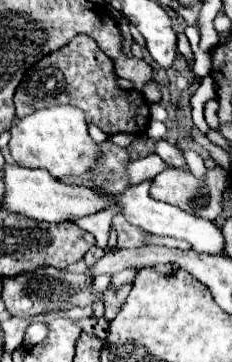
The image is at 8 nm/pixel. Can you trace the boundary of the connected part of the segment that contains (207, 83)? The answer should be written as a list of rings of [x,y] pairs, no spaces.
[[[204,76],[200,88],[196,90],[196,94],[194,94],[192,100],[190,100],[194,124],[200,128],[202,134],[208,132],[208,124],[204,122],[204,104],[206,104],[208,100],[212,100],[212,98],[216,98],[216,84],[214,84],[214,80],[212,80],[210,76]]]

